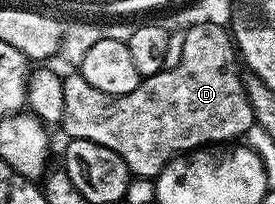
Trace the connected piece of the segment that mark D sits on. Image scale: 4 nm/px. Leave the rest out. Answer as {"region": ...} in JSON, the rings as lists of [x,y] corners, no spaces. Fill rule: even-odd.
{"region":[[[196,24],[188,27],[181,38],[182,50],[180,46],[178,65],[170,69],[164,68],[151,78],[141,79],[136,89],[127,94],[100,92],[100,88],[92,88],[92,84],[84,80],[81,72],[65,75],[62,78],[64,116],[60,123],[60,130],[66,133],[65,137],[104,144],[104,148],[112,148],[112,152],[121,155],[135,179],[154,180],[173,158],[183,152],[214,144],[210,142],[230,142],[241,134],[242,137],[249,135],[250,129],[256,125],[254,109],[246,94],[243,75],[238,75],[239,63],[236,61],[236,50],[232,45],[229,29],[220,24]],[[166,110],[170,110],[170,126],[166,126]]]}

